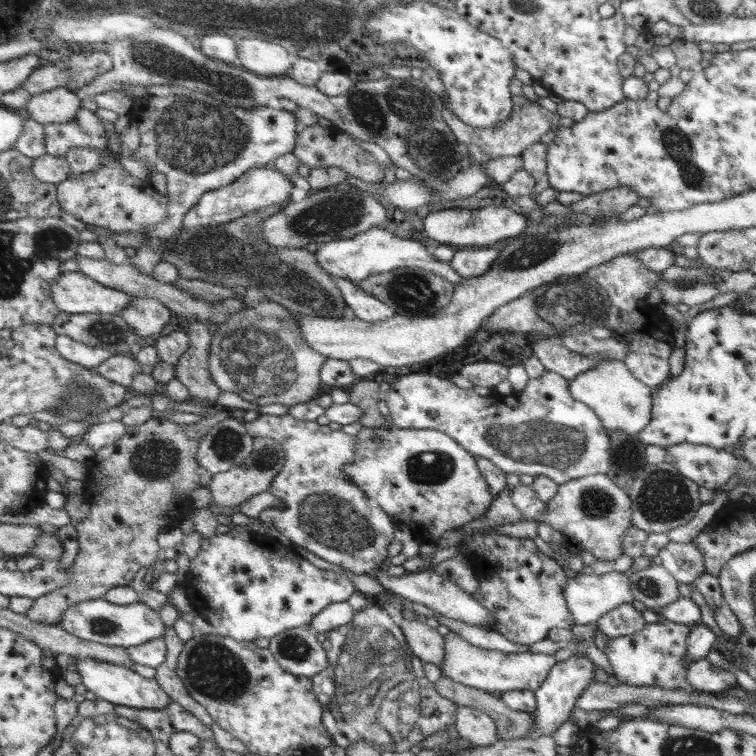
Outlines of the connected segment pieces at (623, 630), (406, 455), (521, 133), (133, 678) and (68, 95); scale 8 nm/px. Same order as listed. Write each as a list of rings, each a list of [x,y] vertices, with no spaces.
[[[631,603],[616,605],[597,621],[597,630],[608,639],[635,634],[645,628],[642,614]]]
[[[384,426],[378,429],[364,427],[356,439],[358,448],[348,451],[346,473],[364,492],[376,498],[396,521],[407,523],[411,529],[420,526],[420,530],[414,530],[417,540],[440,540],[448,530],[458,530],[467,522],[488,514],[495,498],[493,492],[478,467],[476,458],[462,448],[454,437],[438,430],[391,430]]]
[[[523,94],[512,96],[513,110],[510,118],[506,122],[496,127],[478,128],[464,123],[454,110],[450,107],[445,107],[444,118],[452,127],[454,134],[458,137],[460,145],[464,148],[465,152],[476,163],[488,163],[489,160],[498,159],[504,156],[521,156],[525,149],[528,149],[532,144],[540,142],[542,134],[547,130],[554,130],[559,125],[560,115],[552,113],[542,107],[538,101],[531,101]]]
[[[93,657],[77,658],[76,666],[85,686],[99,698],[113,704],[136,709],[166,709],[174,703],[170,694],[159,684],[158,678],[145,678],[129,667],[109,664],[108,661],[104,663]]]
[[[67,86],[33,95],[27,110],[31,118],[40,124],[69,123],[78,118],[82,110],[83,99]]]

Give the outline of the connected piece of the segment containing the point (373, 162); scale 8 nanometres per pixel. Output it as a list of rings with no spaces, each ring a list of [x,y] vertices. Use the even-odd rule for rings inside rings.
[[[316,123],[309,127],[303,127],[300,135],[297,135],[297,145],[293,154],[296,154],[300,161],[307,164],[310,169],[338,166],[348,172],[348,175],[356,177],[367,183],[382,183],[386,178],[385,166],[378,160],[374,153],[362,149],[350,134],[336,126],[320,126]]]

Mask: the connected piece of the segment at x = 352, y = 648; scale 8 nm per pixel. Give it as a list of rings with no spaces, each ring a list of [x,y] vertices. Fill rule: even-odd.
[[[370,605],[369,607],[358,611],[355,615],[355,620],[351,624],[331,632],[317,633],[320,642],[322,642],[323,646],[328,650],[331,664],[327,670],[314,676],[312,680],[315,683],[316,688],[319,690],[319,695],[323,696],[325,700],[325,725],[333,736],[335,743],[344,747],[347,751],[350,751],[352,743],[362,741],[362,739],[372,741],[375,746],[380,747],[382,750],[390,750],[390,752],[414,748],[414,744],[425,740],[427,736],[432,736],[432,734],[436,734],[436,732],[440,730],[446,730],[446,732],[448,732],[450,724],[457,724],[458,722],[459,705],[446,698],[446,696],[439,694],[436,684],[432,684],[432,682],[428,680],[426,677],[426,670],[424,670],[425,662],[417,656],[416,652],[414,652],[413,646],[410,644],[410,640],[405,634],[405,629],[402,629],[402,624],[402,617],[394,618],[386,608],[382,608],[382,606],[378,605]]]

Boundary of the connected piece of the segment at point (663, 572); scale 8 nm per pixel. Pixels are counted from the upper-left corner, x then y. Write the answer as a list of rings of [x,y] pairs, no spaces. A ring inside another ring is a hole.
[[[644,562],[628,575],[634,599],[648,609],[659,611],[680,597],[678,581],[662,565]]]

